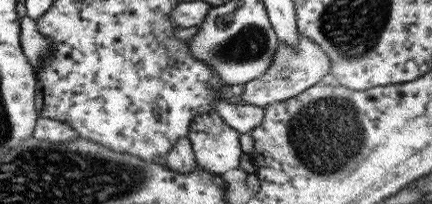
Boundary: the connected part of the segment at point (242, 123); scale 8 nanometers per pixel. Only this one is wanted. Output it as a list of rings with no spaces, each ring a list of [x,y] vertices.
[[[225,99],[215,100],[215,111],[231,128],[241,133],[248,133],[261,125],[263,108],[255,105],[229,103]]]

